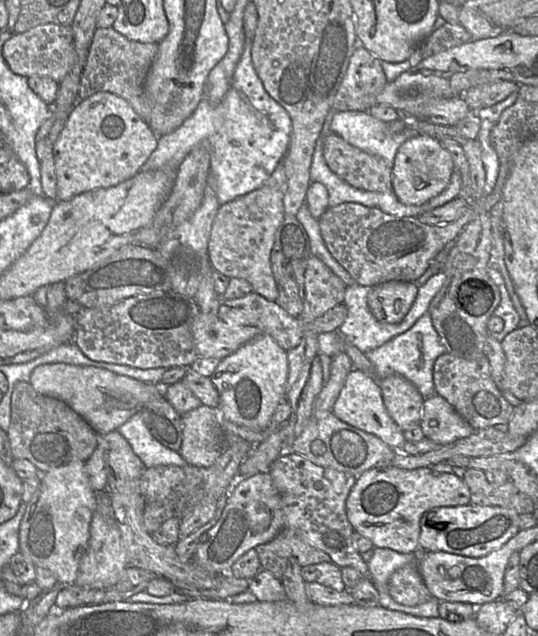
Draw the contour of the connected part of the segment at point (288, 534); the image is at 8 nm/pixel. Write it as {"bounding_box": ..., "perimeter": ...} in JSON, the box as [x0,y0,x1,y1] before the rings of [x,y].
{"bounding_box":[255,528,332,580],"perimeter":[[[290,528],[282,529],[271,541],[255,547],[261,569],[281,580],[288,560],[294,557],[301,568],[323,562],[332,562],[325,552],[311,546]]]}

